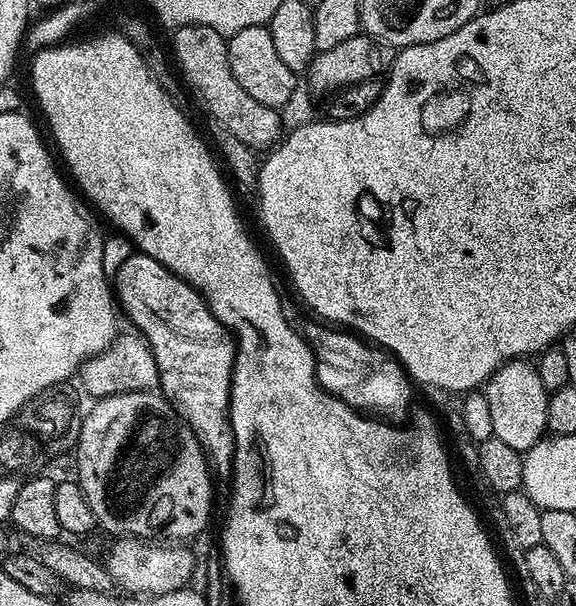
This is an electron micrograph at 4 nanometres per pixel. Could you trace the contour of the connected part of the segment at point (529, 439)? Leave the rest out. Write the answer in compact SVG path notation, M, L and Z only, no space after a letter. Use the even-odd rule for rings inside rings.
M528 359L509 360L484 385L483 393L491 410L493 435L507 442L511 450L527 453L547 432L547 406L551 393L539 379L536 363Z

